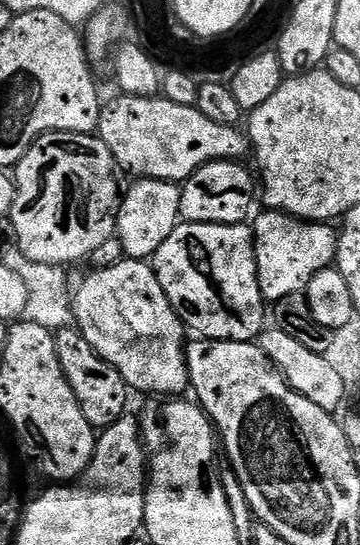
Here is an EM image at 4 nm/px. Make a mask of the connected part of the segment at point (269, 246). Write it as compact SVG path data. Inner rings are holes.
M263 211L257 217L253 221L255 265L259 268L259 290L264 302L278 303L302 294L313 275L336 260L337 233L330 224L301 221L274 211Z

